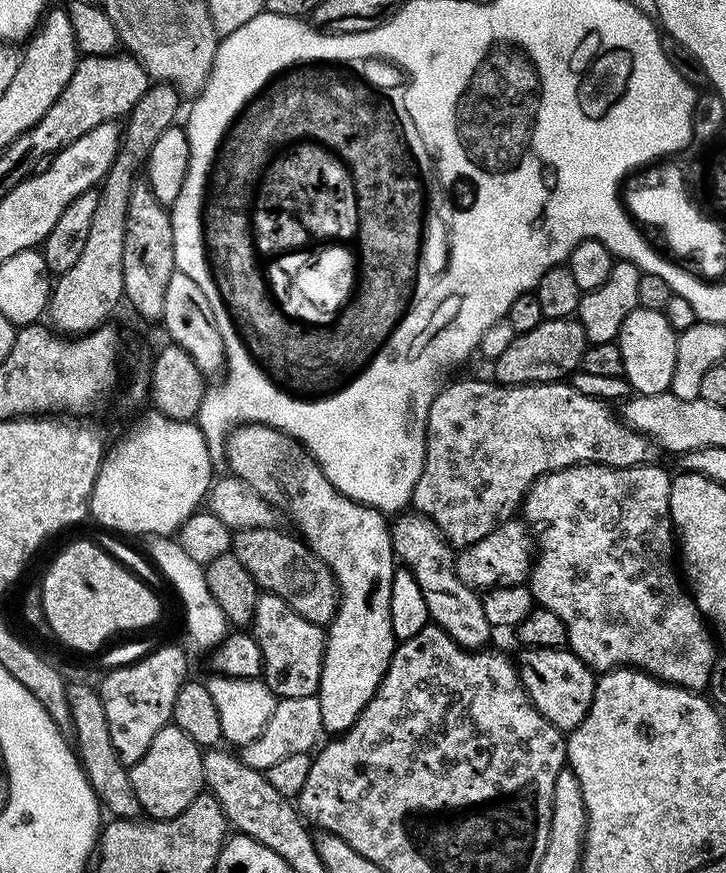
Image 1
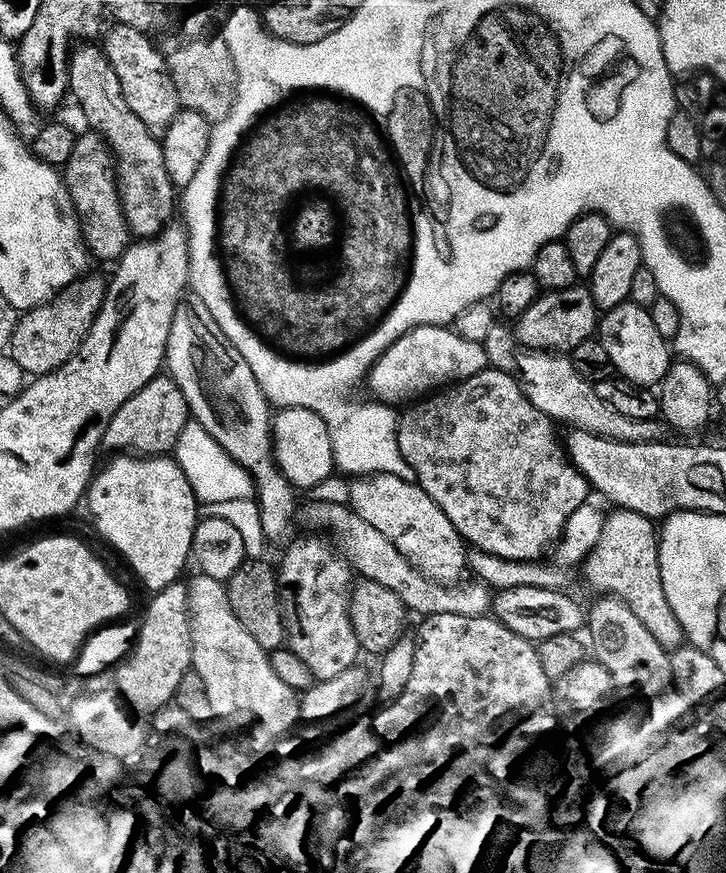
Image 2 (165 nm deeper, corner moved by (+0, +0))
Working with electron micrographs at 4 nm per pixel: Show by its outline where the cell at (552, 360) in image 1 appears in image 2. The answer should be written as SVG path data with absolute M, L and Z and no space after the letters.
M580 282L562 290L541 291L537 300L514 320L514 335L521 349L557 354L571 354L574 346L593 339L597 328L596 303L588 287Z

